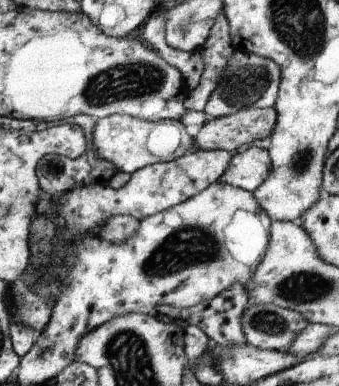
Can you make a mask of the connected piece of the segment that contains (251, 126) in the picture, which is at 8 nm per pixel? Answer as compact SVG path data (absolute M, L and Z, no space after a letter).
M248 107L236 114L214 119L195 138L197 147L207 151L225 150L237 154L243 147L253 147L257 142L271 137L274 133L277 112L275 108Z

